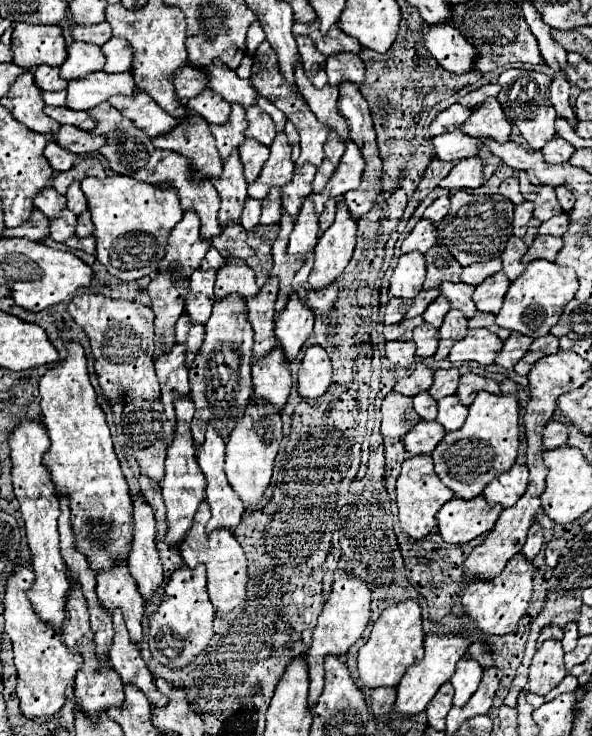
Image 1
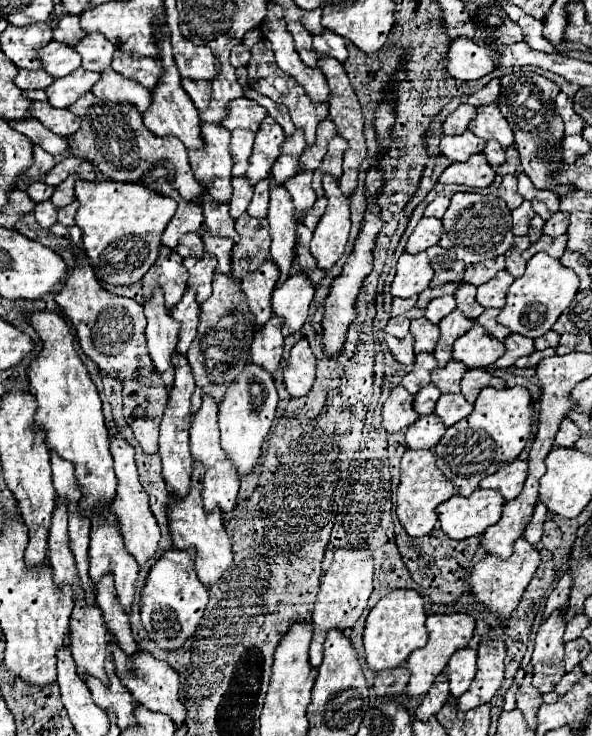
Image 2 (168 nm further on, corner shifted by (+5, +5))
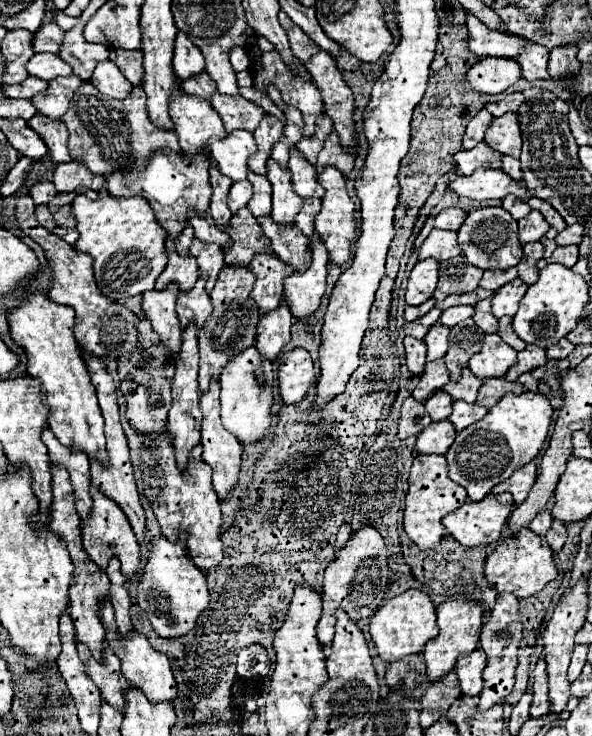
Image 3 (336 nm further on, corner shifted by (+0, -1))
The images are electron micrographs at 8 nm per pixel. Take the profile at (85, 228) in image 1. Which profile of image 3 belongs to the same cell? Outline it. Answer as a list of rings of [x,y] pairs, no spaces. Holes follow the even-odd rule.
[[[65,205],[63,209],[59,209],[55,215],[55,225],[57,227],[75,227],[75,219],[73,219],[73,215],[71,215],[71,205]]]

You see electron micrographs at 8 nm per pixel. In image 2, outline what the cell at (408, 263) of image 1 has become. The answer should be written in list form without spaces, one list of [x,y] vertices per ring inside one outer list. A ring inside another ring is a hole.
[[[424,251],[420,253],[402,253],[398,259],[398,269],[396,269],[396,277],[390,285],[390,293],[394,297],[414,297],[418,293],[422,293],[432,277],[432,269],[430,269],[430,261],[428,255]]]

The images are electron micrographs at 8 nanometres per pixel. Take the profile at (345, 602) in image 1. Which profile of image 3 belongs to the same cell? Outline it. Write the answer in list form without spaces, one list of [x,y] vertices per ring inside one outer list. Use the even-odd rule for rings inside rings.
[[[363,525],[357,533],[349,537],[345,547],[339,551],[339,555],[329,563],[323,581],[323,615],[317,623],[317,637],[321,645],[329,645],[333,639],[335,611],[339,607],[343,607],[353,621],[373,617],[375,609],[379,607],[379,601],[385,599],[387,585],[389,585],[387,557],[389,553],[381,533],[371,525]]]

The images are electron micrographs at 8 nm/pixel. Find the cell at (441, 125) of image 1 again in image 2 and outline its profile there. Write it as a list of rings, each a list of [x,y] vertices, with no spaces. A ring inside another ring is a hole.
[[[468,103],[458,105],[442,123],[442,135],[456,135],[468,129],[468,121],[474,117],[476,109]]]

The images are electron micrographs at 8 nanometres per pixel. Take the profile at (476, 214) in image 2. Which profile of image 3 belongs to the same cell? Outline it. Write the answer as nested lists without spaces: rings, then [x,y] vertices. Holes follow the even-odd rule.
[[[483,207],[469,211],[467,223],[463,223],[457,235],[467,263],[479,269],[509,269],[515,267],[523,257],[523,247],[517,239],[517,221],[503,207]]]

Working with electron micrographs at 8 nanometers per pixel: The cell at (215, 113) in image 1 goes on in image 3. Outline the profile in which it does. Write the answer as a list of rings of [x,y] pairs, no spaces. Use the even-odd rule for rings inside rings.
[[[203,71],[203,73],[197,73],[197,75],[191,75],[189,79],[183,81],[183,89],[189,93],[189,95],[195,95],[195,97],[201,97],[201,99],[207,99],[217,91],[217,85],[215,81]]]

